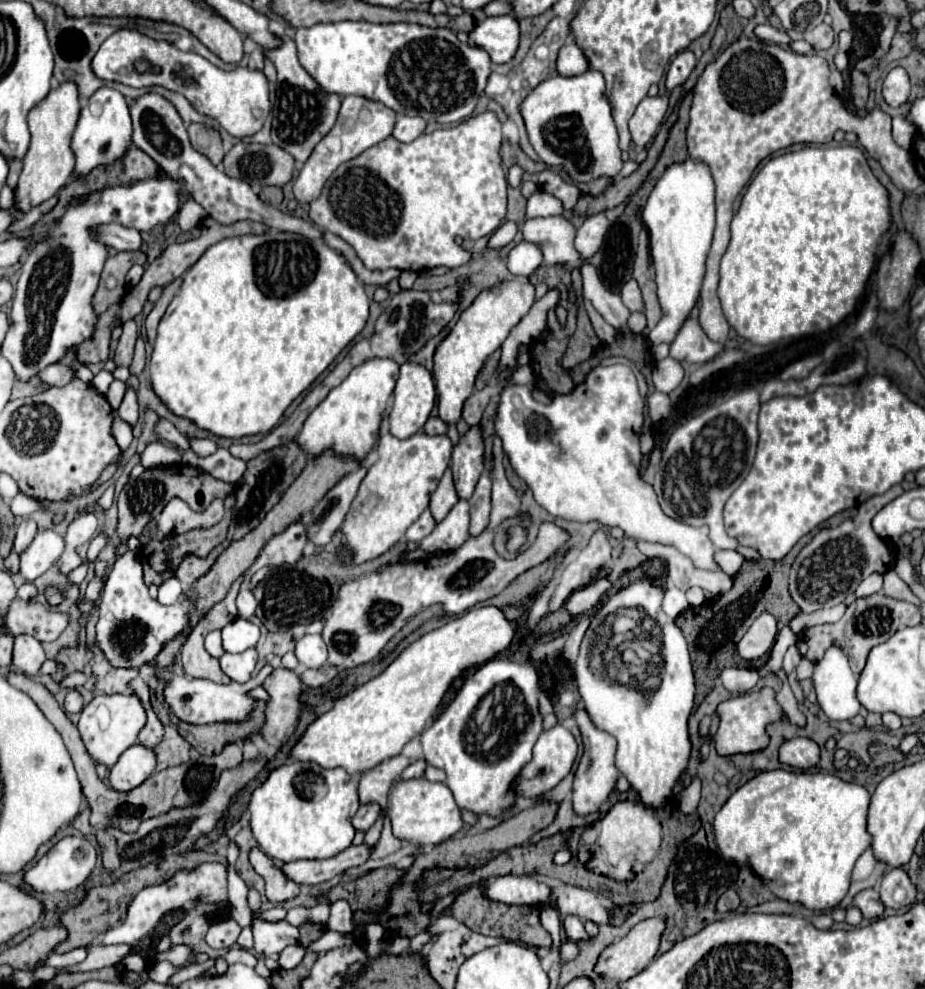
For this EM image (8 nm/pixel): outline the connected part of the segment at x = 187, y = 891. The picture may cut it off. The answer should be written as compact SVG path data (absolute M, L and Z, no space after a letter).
M209 862L209 864L201 864L199 868L187 872L177 872L169 882L159 884L159 886L147 886L143 888L131 902L127 916L123 918L123 922L119 922L117 926L109 928L101 938L99 944L109 946L109 944L137 944L147 932L153 930L153 926L159 922L161 916L165 916L171 910L177 908L185 908L185 904L191 904L197 896L201 896L205 902L223 902L227 896L227 868L219 862Z

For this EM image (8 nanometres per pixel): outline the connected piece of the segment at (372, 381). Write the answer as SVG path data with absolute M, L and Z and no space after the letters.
M373 358L353 368L351 374L335 386L329 396L309 414L297 436L299 446L309 456L319 456L325 448L333 448L343 458L365 460L377 442L381 420L389 408L389 400L399 378L399 366L393 360Z

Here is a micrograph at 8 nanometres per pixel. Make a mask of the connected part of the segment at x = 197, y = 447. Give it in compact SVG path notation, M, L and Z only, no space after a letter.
M189 438L191 449L200 457L207 457L213 454L219 446L209 438Z

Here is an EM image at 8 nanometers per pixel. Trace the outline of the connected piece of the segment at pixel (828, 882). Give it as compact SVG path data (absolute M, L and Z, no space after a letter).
M791 770L759 772L743 784L715 816L715 840L723 856L749 862L755 872L765 872L767 888L781 900L803 904L809 910L833 910L845 898L855 860L871 846L867 832L869 792L859 784L843 782L833 774L809 774Z

